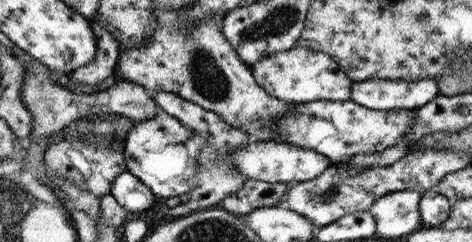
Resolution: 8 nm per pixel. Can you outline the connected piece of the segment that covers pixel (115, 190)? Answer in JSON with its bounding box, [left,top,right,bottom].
[110,171,156,212]

